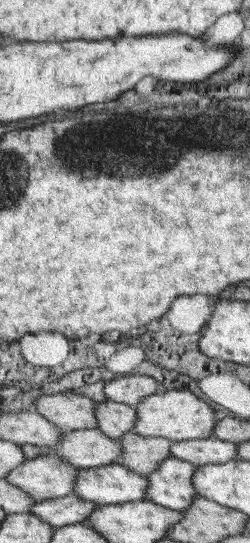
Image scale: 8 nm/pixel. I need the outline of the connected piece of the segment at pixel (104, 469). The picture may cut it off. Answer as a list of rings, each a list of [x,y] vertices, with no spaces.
[[[119,463],[82,469],[73,495],[101,506],[145,500],[149,478]]]

